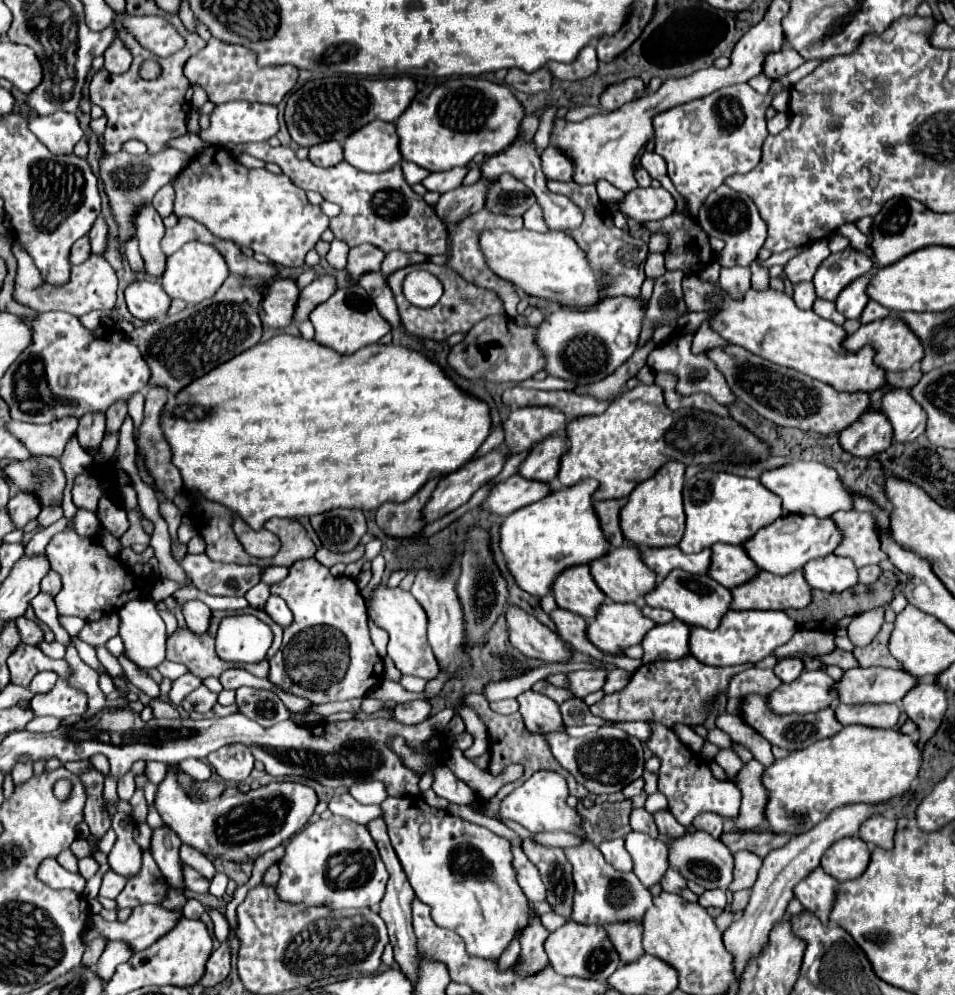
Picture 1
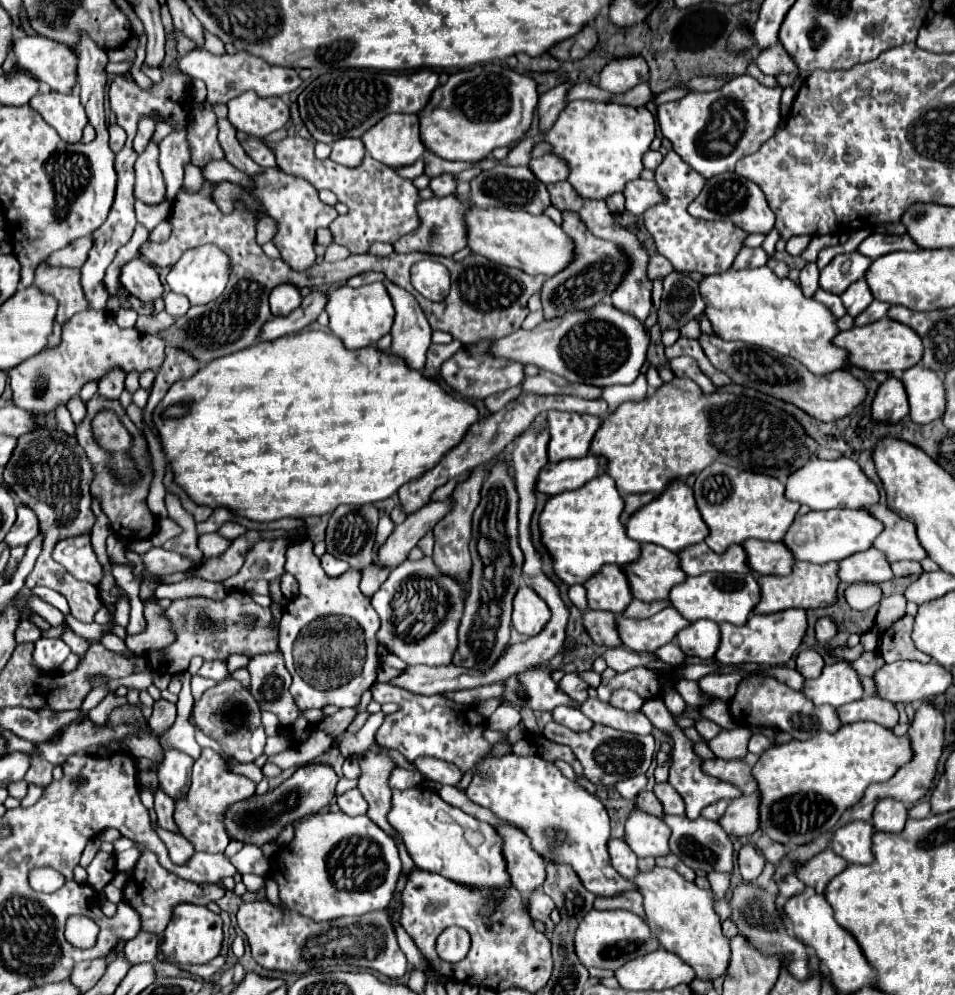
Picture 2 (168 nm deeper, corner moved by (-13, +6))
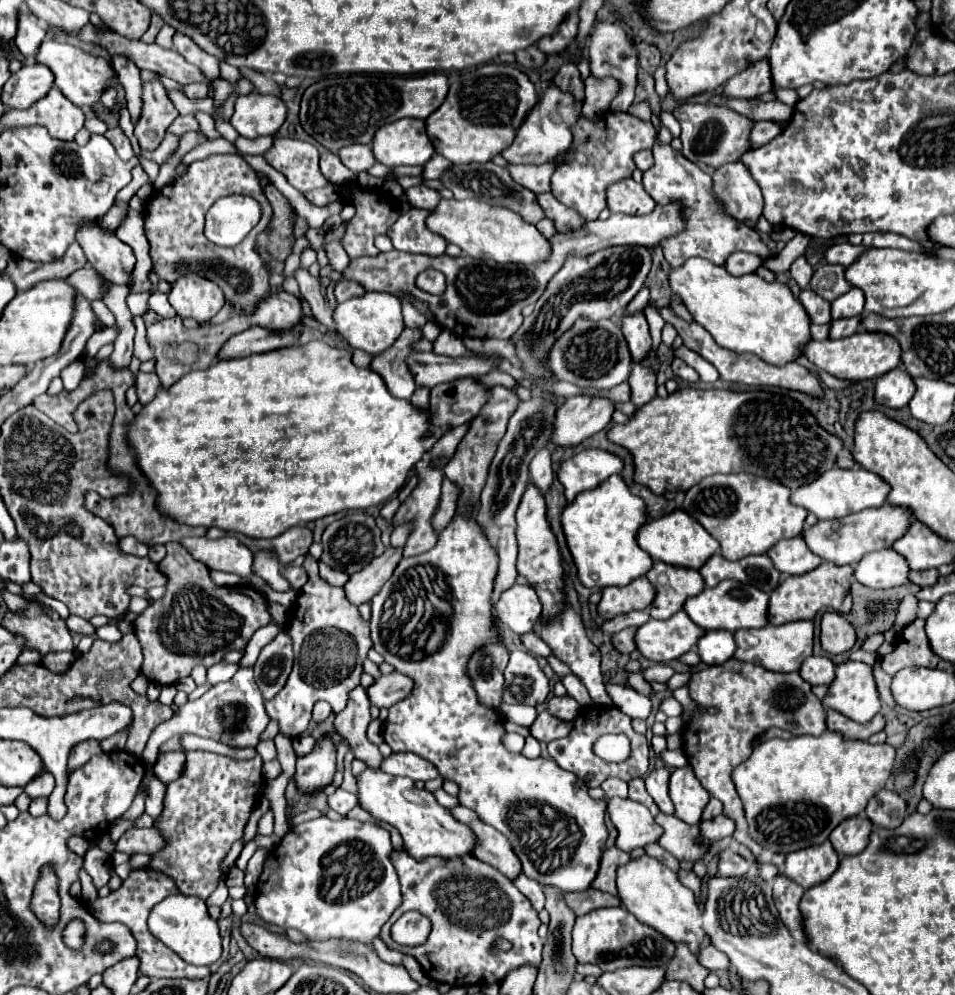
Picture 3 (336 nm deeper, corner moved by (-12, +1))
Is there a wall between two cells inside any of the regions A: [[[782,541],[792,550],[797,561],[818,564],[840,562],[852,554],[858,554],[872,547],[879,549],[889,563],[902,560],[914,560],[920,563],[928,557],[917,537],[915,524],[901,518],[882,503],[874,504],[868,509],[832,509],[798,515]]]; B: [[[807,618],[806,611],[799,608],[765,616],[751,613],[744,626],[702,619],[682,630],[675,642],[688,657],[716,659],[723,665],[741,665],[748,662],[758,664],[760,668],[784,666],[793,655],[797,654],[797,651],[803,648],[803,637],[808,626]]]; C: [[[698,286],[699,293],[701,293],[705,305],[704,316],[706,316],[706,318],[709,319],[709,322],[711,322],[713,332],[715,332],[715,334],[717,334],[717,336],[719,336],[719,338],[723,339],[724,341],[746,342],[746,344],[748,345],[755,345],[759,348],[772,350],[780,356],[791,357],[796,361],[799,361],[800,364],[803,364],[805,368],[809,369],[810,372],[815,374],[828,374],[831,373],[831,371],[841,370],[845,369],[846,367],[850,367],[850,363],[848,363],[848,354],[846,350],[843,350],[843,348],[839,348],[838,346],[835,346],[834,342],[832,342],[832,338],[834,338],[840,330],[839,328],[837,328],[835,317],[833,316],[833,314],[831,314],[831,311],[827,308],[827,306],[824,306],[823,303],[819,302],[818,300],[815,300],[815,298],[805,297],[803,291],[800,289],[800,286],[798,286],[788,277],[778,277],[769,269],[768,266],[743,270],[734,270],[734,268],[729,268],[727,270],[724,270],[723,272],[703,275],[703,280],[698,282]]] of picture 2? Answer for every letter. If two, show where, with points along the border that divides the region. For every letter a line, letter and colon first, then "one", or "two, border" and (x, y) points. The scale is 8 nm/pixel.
A: two, border (868, 509), (883, 525), (882, 532), (872, 542), (873, 546)
B: two, border (718, 623), (718, 627), (721, 630), (721, 642), (714, 654), (715, 658)
C: one

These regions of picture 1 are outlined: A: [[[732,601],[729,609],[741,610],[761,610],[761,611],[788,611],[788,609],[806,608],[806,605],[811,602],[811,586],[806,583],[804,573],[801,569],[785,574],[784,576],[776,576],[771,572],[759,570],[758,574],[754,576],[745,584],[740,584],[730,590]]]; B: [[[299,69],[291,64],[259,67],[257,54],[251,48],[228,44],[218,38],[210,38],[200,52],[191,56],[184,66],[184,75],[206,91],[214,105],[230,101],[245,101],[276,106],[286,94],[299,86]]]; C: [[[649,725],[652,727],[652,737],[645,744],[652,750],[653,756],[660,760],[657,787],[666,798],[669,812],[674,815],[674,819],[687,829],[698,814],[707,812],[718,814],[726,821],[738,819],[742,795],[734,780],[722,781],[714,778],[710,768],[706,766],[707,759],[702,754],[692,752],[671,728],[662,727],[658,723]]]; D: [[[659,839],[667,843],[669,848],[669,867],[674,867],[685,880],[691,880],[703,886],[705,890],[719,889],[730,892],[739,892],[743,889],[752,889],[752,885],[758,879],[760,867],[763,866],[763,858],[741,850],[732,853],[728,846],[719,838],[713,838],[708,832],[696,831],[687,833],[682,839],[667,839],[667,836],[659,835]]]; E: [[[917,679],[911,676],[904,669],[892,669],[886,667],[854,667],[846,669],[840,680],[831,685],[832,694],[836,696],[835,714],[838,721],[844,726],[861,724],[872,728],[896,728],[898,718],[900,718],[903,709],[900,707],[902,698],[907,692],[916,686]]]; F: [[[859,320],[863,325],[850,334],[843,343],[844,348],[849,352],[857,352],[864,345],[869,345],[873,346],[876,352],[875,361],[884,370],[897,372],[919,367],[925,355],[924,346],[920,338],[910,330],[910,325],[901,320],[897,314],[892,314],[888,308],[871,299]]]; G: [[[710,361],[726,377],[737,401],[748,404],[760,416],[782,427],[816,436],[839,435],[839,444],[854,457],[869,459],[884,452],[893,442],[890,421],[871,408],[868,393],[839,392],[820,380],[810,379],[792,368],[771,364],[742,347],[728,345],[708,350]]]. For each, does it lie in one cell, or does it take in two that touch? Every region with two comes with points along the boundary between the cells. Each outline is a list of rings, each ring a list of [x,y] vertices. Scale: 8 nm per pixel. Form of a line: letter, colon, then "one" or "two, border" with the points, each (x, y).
A: one
B: one
C: one
D: two, border (734, 853), (733, 879), (728, 888)
E: two, border (836, 702), (849, 704), (862, 702), (896, 703), (899, 705)
F: two, border (891, 315), (877, 319), (863, 324)
G: two, border (871, 410), (860, 415), (839, 434)

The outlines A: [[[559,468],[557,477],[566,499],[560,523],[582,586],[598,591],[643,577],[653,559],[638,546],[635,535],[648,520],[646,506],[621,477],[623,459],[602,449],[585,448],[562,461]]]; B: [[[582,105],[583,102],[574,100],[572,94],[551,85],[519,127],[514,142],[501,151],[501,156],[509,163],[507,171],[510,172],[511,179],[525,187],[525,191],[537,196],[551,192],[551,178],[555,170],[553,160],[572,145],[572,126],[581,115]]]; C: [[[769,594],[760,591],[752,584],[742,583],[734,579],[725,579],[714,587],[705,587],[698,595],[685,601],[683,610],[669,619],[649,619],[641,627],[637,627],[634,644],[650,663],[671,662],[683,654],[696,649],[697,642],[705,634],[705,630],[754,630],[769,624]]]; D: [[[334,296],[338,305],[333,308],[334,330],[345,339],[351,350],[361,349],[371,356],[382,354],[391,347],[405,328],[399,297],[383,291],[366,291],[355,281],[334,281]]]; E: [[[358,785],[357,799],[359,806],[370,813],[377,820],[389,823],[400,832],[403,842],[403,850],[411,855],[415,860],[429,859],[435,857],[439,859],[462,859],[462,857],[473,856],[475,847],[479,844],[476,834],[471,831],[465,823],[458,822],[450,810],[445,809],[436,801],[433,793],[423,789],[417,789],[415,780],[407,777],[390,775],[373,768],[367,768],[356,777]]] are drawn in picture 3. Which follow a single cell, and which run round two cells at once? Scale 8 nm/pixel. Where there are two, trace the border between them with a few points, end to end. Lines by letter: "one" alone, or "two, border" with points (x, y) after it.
A: two, border (620, 474), (614, 473), (610, 475), (592, 488), (580, 491), (571, 500), (566, 502)
B: two, border (552, 162), (530, 163), (509, 164)
C: two, border (684, 610), (693, 622), (705, 629)
D: two, border (366, 291), (360, 295), (347, 298), (338, 304)
E: one

